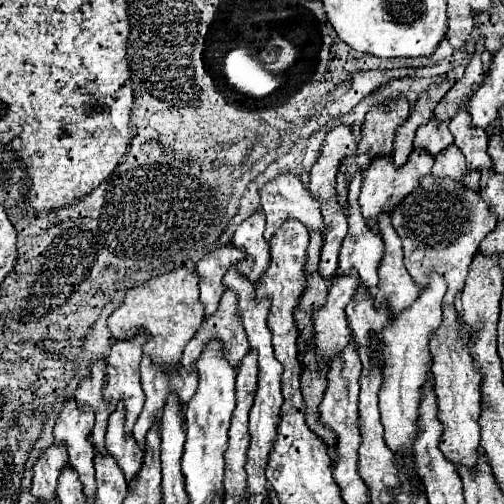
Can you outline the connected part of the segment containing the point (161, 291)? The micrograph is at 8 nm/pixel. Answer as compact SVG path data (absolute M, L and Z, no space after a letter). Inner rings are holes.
M185 267L153 277L145 285L129 289L123 305L107 319L107 325L117 341L129 341L139 333L145 333L145 353L149 359L161 367L175 371L179 367L183 347L195 337L203 321L203 305L199 301L197 273Z

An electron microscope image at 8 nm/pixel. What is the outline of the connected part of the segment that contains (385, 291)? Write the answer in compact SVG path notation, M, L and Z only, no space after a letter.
M379 217L379 231L385 241L385 257L383 265L379 265L379 291L375 295L377 305L387 303L391 315L399 315L405 311L417 297L419 287L413 283L411 275L403 265L403 249L401 239L391 225L391 217Z

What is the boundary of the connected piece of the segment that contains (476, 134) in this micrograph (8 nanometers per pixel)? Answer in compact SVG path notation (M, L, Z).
M461 107L459 113L451 119L449 131L455 137L455 145L463 151L469 171L483 171L483 169L493 171L493 159L487 153L489 137L481 129L471 129L469 121L471 115L467 113L467 107Z

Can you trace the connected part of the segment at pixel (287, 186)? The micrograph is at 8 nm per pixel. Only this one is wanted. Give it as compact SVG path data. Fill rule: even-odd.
M283 173L277 179L263 185L261 207L267 215L267 227L265 227L267 243L271 243L275 231L289 219L301 221L309 231L323 233L325 229L319 203L313 201L311 193L291 173Z

